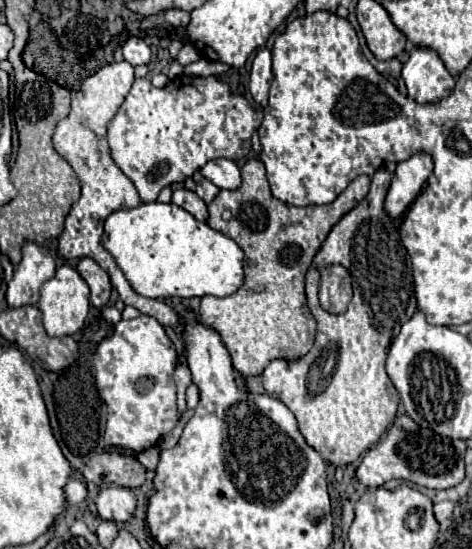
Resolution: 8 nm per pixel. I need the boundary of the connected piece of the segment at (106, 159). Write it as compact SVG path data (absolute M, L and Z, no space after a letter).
M113 62L97 70L93 76L89 76L81 90L77 92L77 100L71 104L71 112L67 118L63 118L57 124L57 130L53 134L53 146L63 156L71 168L77 172L81 180L81 198L77 204L73 204L67 220L65 220L65 230L59 236L59 252L65 258L81 258L89 256L95 258L95 262L109 274L113 288L119 292L119 298L127 304L137 308L141 314L157 318L161 324L171 326L177 334L183 334L183 322L179 314L167 306L161 300L151 300L141 294L137 294L131 284L125 280L123 272L115 264L113 256L101 246L101 236L103 236L103 222L105 218L121 208L135 208L141 204L141 198L133 186L133 182L117 168L109 154L109 144L107 144L107 124L113 120L117 114L119 106L123 104L131 84L133 84L133 66L129 62Z

